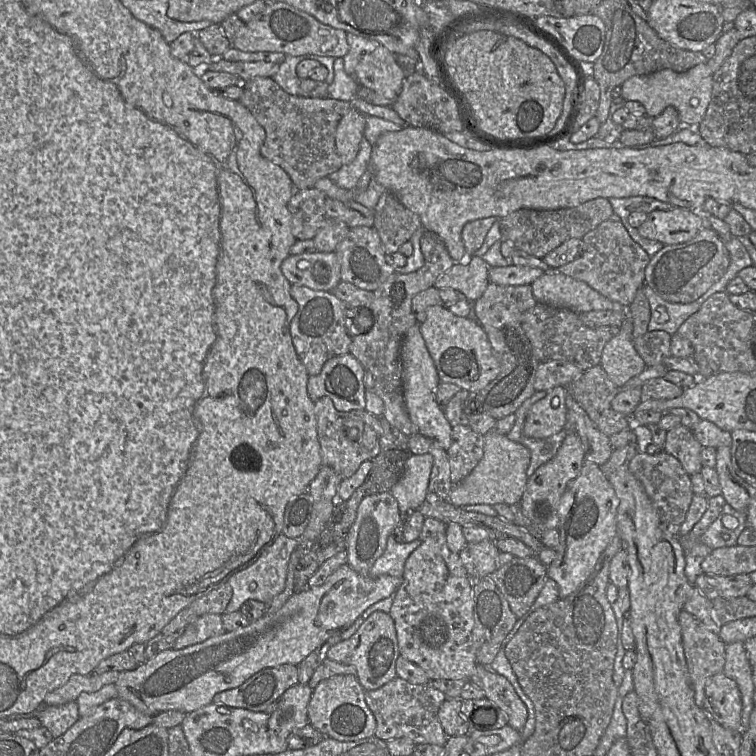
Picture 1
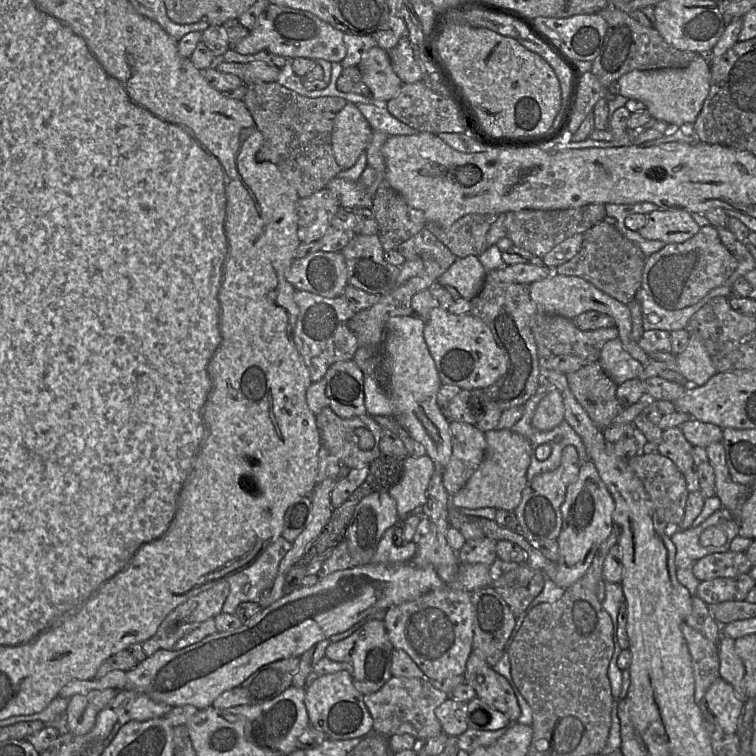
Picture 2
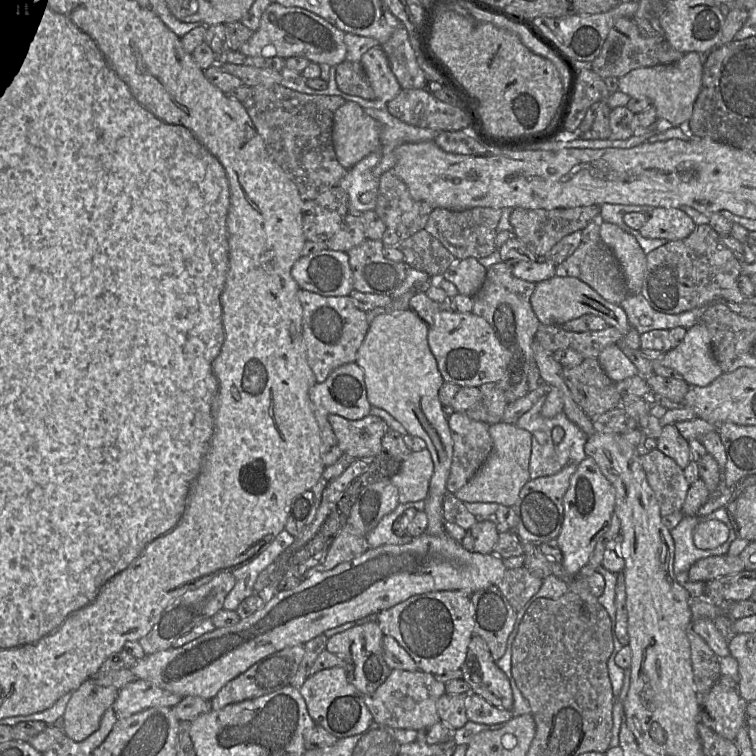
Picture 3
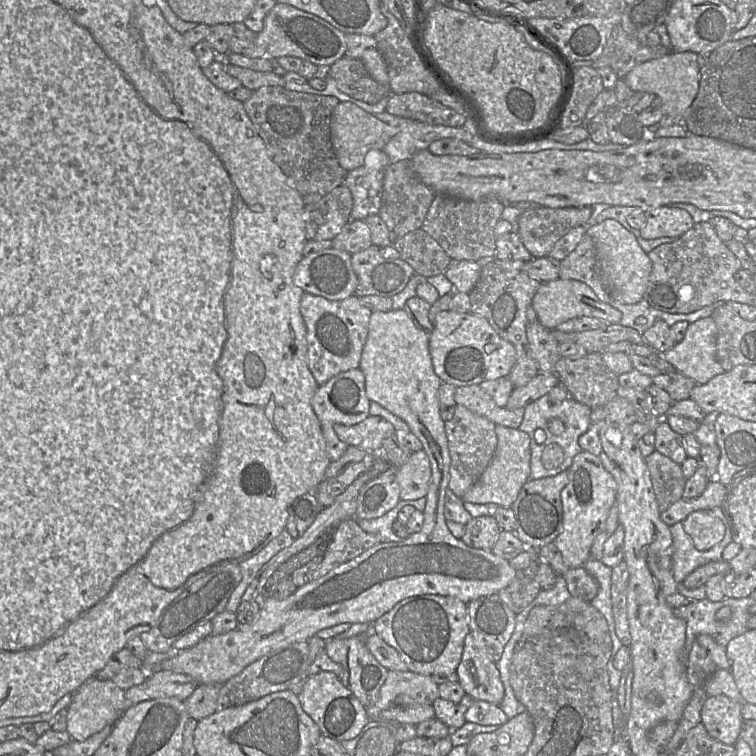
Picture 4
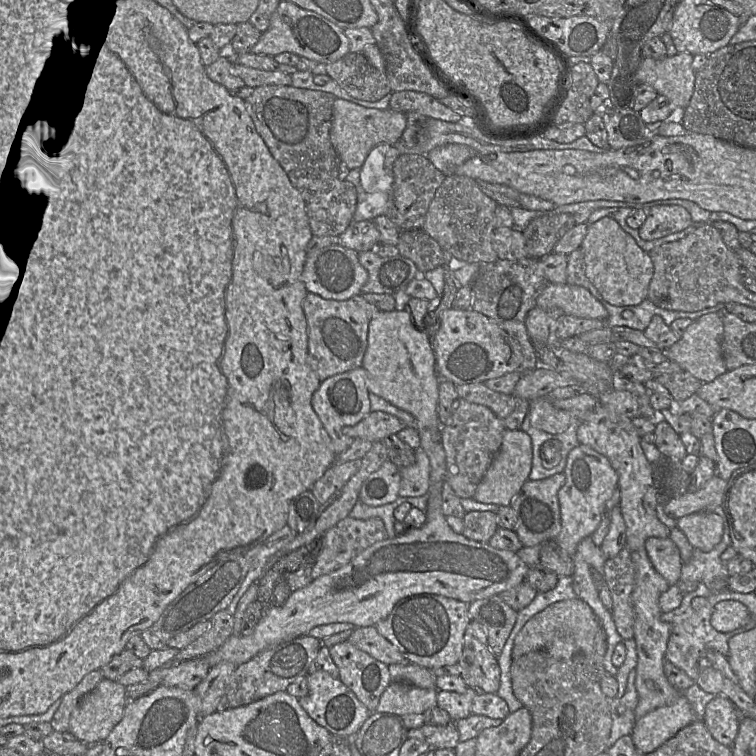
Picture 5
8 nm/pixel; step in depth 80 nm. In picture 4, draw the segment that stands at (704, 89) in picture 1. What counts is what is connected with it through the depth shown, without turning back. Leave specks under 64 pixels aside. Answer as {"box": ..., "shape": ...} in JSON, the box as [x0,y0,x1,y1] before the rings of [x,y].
{"box":[623,52,700,120],"shape":[[[670,52],[659,58],[640,63],[623,78],[633,92],[649,92],[661,99],[667,119],[682,120],[699,90],[700,66],[694,52]]]}

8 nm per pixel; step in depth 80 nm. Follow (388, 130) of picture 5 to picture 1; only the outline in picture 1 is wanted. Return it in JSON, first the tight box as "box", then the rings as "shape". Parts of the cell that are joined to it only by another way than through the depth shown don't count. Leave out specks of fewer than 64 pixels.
{"box":[335,108,365,165],"shape":[[[354,108],[341,118],[336,130],[335,145],[343,165],[350,164],[356,158],[365,126],[364,114]]]}

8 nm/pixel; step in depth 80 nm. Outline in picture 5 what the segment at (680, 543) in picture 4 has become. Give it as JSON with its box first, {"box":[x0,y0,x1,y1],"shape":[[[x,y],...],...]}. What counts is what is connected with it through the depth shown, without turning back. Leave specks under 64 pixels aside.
{"box":[680,506,732,594],"shape":[[[722,506],[714,510],[706,510],[706,511],[712,511],[713,513],[716,513],[721,517],[724,528],[723,538],[721,542],[712,551],[708,553],[704,553],[699,550],[693,550],[691,560],[688,563],[683,564],[681,568],[680,583],[697,581],[705,584],[712,594],[716,594],[725,589],[729,589],[728,586],[730,576],[728,574],[726,565],[721,561],[721,555],[728,547],[732,547],[732,545],[731,545],[729,525],[726,520],[726,516],[723,513]]]}

